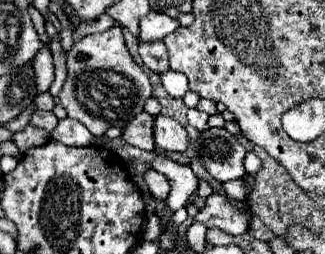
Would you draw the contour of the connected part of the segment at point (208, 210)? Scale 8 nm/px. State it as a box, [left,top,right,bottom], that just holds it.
[192,193,248,235]

